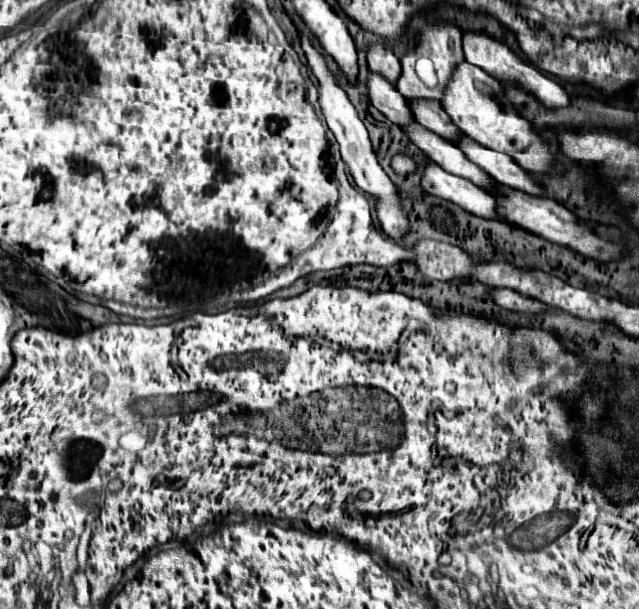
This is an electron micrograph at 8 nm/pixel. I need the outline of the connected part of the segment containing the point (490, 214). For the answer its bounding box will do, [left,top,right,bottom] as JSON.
[420,160,502,220]

